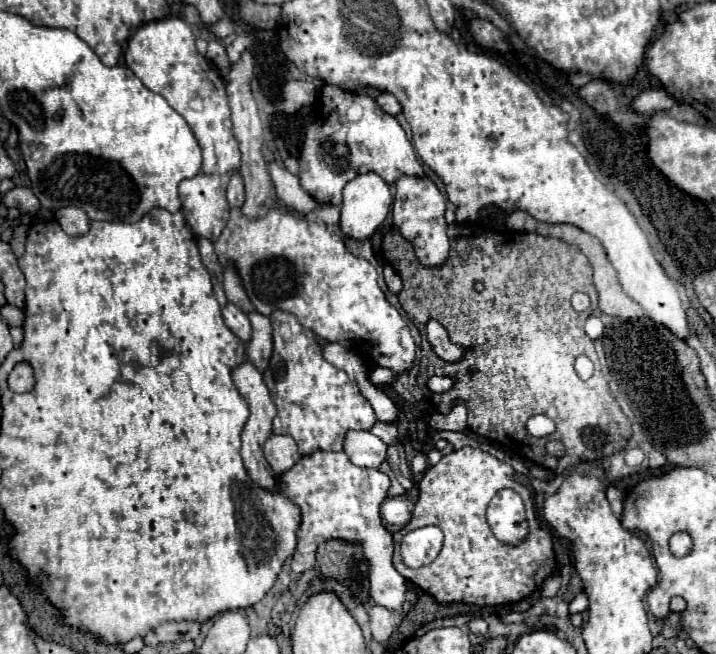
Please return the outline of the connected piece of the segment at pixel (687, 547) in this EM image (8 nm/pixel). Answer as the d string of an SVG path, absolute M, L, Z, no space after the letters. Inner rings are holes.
M676 532L676 534L670 538L670 552L672 552L674 556L686 556L690 550L692 550L692 540L690 540L688 534Z

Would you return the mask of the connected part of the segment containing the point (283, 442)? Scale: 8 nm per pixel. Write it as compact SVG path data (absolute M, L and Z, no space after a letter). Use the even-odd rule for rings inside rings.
M272 434L266 444L264 444L264 456L268 460L268 464L272 466L272 470L280 476L282 472L290 470L296 460L300 460L298 454L298 446L294 442L292 436L280 436L280 434Z

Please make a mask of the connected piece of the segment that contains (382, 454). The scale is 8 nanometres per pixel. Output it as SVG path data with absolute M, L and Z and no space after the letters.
M352 430L344 440L344 452L356 466L378 468L382 462L386 462L388 444L382 442L378 436L374 436L372 432Z

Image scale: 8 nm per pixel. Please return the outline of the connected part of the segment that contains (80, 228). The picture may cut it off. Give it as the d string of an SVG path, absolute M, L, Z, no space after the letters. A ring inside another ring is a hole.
M66 206L66 208L58 208L52 210L54 218L58 220L58 224L62 226L62 230L70 236L80 236L86 234L90 228L90 218L86 216L86 212L82 208L76 206Z

